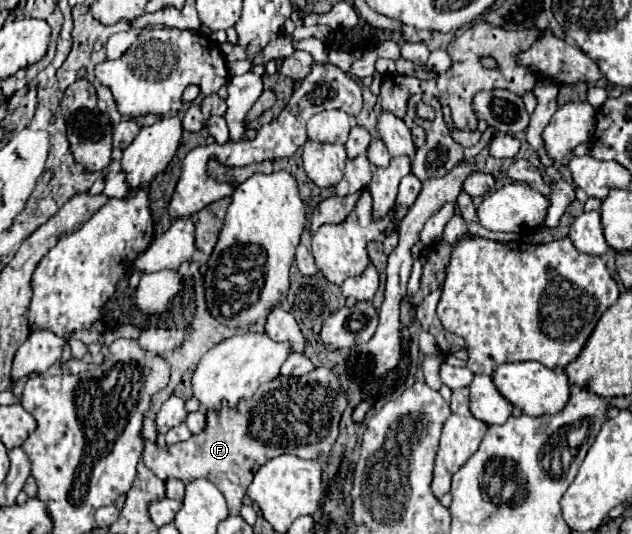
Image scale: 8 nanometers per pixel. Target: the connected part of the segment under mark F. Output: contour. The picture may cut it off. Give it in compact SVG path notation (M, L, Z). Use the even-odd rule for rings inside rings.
M320 366L298 380L296 376L278 376L276 380L262 384L256 396L238 402L234 408L222 404L218 410L208 410L204 432L190 436L186 442L166 448L146 442L142 462L160 480L178 478L190 482L196 478L208 478L224 494L230 516L238 516L254 472L258 472L258 468L268 460L282 454L294 454L306 460L312 458L320 464L328 460L346 406L348 396L340 386L334 368Z

